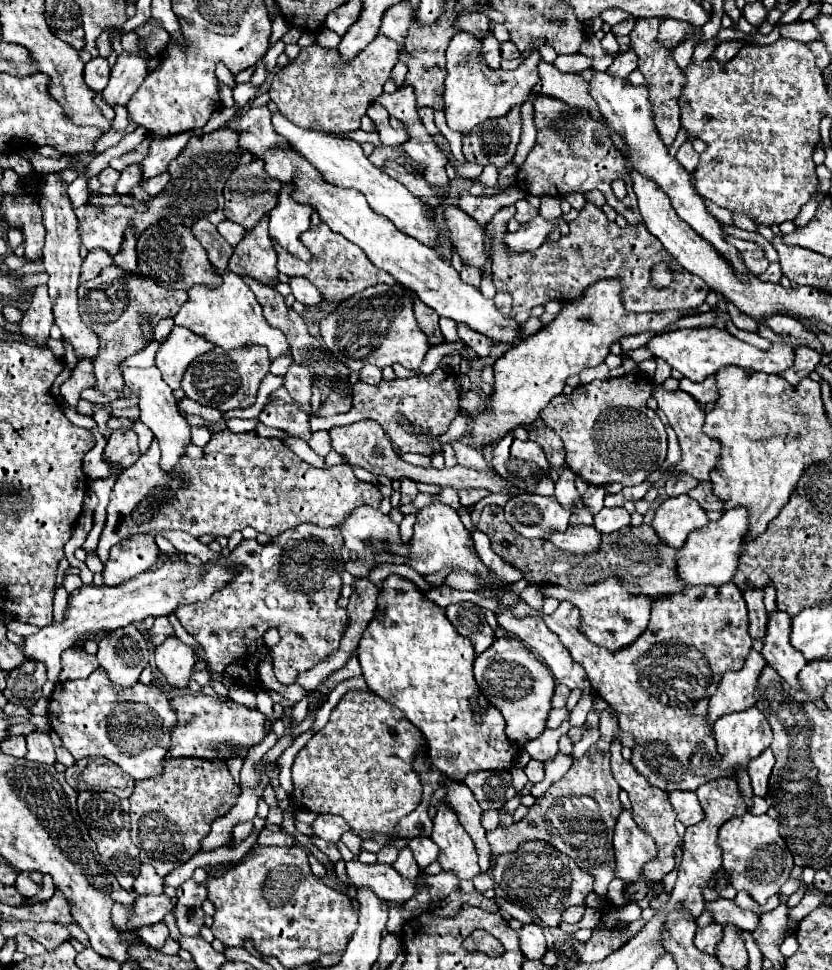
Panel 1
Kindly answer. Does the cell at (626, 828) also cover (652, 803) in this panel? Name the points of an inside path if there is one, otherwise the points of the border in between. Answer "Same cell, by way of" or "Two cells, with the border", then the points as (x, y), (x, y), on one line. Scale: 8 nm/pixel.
Two cells, with the border (626, 883), (638, 882), (643, 866), (657, 857), (655, 841), (642, 828), (639, 828), (639, 825), (634, 821), (632, 810)

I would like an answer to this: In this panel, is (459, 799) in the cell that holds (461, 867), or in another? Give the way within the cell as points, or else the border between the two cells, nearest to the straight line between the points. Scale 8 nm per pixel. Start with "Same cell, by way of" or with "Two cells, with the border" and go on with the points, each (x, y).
Two cells, with the border (442, 803), (450, 806), (451, 810), (455, 811), (461, 826), (473, 839), (482, 872)

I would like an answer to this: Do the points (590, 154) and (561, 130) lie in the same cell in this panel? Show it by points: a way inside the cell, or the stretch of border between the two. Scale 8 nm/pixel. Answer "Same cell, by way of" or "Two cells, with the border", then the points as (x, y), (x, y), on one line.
Same cell, by way of (576, 146)

